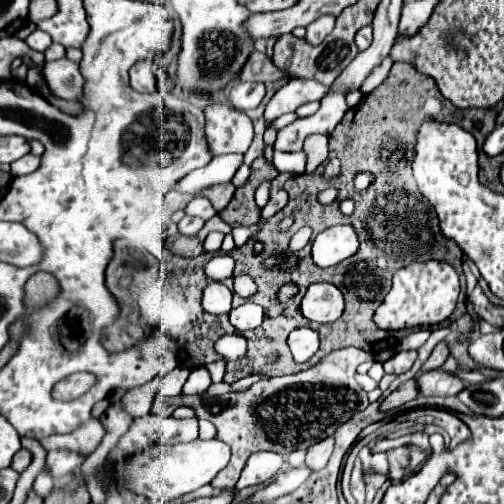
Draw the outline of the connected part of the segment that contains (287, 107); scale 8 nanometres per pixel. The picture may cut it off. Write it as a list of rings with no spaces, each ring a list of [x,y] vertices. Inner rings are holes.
[[[291,78],[283,88],[275,92],[271,102],[265,110],[265,120],[273,122],[285,112],[295,112],[299,106],[321,100],[327,94],[329,86],[317,82],[317,80],[305,80],[305,78]]]

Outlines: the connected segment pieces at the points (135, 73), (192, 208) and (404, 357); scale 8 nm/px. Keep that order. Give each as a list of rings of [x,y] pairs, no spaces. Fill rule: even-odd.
[[[141,60],[129,70],[131,86],[137,92],[155,92],[157,90],[157,78],[153,72],[153,60]]]
[[[195,198],[195,200],[191,200],[191,202],[187,204],[185,214],[189,214],[189,216],[199,216],[199,218],[203,218],[203,220],[209,220],[209,218],[213,218],[213,216],[217,214],[217,210],[211,206],[211,202],[209,202],[207,198]]]
[[[415,350],[399,352],[399,354],[391,356],[391,358],[383,364],[383,366],[385,366],[385,372],[387,372],[387,374],[403,374],[403,372],[407,372],[407,370],[413,366],[415,358],[417,358],[417,352],[415,352]]]

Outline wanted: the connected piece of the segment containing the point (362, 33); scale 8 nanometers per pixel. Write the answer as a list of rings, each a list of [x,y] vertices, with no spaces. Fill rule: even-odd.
[[[365,26],[363,30],[359,30],[357,34],[355,34],[355,46],[359,48],[359,50],[365,50],[369,44],[371,44],[371,26]]]

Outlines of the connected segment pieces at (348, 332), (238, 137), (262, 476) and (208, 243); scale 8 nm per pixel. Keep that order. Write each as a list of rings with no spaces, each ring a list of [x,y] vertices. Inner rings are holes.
[[[395,62],[387,82],[383,86],[379,86],[379,90],[373,90],[371,94],[363,96],[363,100],[355,108],[347,110],[343,120],[337,124],[337,128],[329,136],[329,158],[341,160],[341,172],[333,178],[325,178],[323,176],[325,168],[319,166],[311,174],[301,174],[297,178],[289,178],[283,186],[285,192],[289,194],[287,206],[283,210],[279,210],[263,226],[263,232],[257,236],[257,242],[263,244],[263,250],[255,252],[255,240],[249,240],[245,246],[233,248],[229,252],[229,256],[235,260],[235,272],[249,272],[255,278],[259,290],[251,298],[251,302],[257,302],[263,306],[265,320],[257,330],[243,334],[247,338],[247,354],[241,360],[227,362],[227,374],[225,374],[223,382],[233,384],[251,374],[267,374],[267,376],[281,376],[283,372],[293,374],[293,372],[299,372],[299,370],[305,370],[305,368],[317,364],[329,352],[333,352],[337,348],[345,348],[345,346],[355,346],[355,348],[371,352],[377,342],[389,338],[389,332],[379,330],[375,326],[373,314],[375,314],[377,306],[383,302],[385,294],[389,292],[393,274],[399,268],[403,268],[405,264],[411,264],[417,260],[425,262],[425,260],[435,258],[435,260],[453,262],[453,258],[463,258],[463,254],[455,246],[455,242],[443,238],[433,206],[425,200],[425,196],[421,196],[421,192],[417,190],[417,182],[411,176],[415,128],[419,128],[419,122],[421,122],[423,100],[425,100],[425,96],[437,96],[439,100],[443,100],[435,82],[425,84],[423,78],[425,76],[421,72],[417,72],[415,66],[411,66],[407,62]],[[403,78],[411,78],[409,84],[403,86],[401,84]],[[375,106],[389,106],[389,108],[391,106],[393,108],[409,106],[409,108],[405,108],[403,112],[401,110],[377,112]],[[357,172],[371,172],[375,176],[375,180],[363,194],[353,196],[353,178]],[[331,186],[339,190],[339,196],[347,196],[355,202],[355,212],[351,216],[345,216],[339,212],[339,200],[329,206],[323,206],[317,202],[317,192],[331,188]],[[287,216],[291,216],[295,220],[293,228],[287,232],[277,232],[277,224]],[[333,224],[349,224],[355,228],[355,232],[359,236],[359,250],[355,256],[351,256],[331,268],[317,268],[311,260],[311,242],[309,242],[303,250],[299,250],[291,256],[281,256],[275,270],[267,272],[261,268],[263,258],[267,258],[269,252],[273,252],[273,250],[285,250],[289,238],[301,226],[309,226],[313,230],[313,236],[311,236],[311,240],[313,240],[319,232],[323,232],[325,228],[329,228]],[[393,228],[411,228],[411,240],[405,240],[403,232],[393,234]],[[287,282],[295,282],[299,286],[299,294],[295,298],[291,298],[287,304],[281,304],[281,302],[277,302],[275,294],[277,294],[277,288]],[[313,282],[331,282],[343,292],[345,312],[339,320],[335,320],[331,324],[311,324],[307,318],[303,318],[299,304],[301,304],[303,294],[307,292],[307,286]],[[301,326],[311,326],[319,332],[321,348],[313,356],[313,360],[299,366],[291,358],[291,352],[287,346],[287,336],[291,330],[301,328]],[[273,350],[281,354],[281,360],[277,364],[271,364],[267,360],[267,354]]]
[[[213,104],[205,108],[205,116],[205,138],[213,156],[247,152],[253,140],[253,124],[243,112],[233,110],[233,106]]]
[[[255,452],[249,456],[241,478],[237,482],[237,488],[243,490],[247,486],[257,486],[269,482],[283,466],[283,456],[275,452]]]
[[[211,232],[205,242],[203,242],[203,248],[205,252],[217,252],[221,248],[221,242],[223,242],[223,234],[221,232]]]

